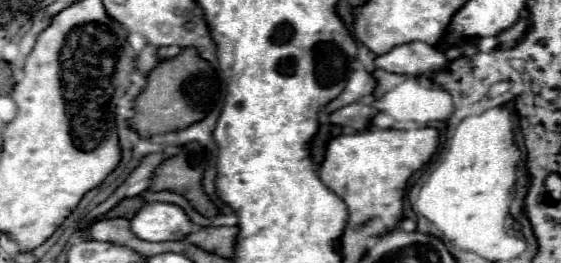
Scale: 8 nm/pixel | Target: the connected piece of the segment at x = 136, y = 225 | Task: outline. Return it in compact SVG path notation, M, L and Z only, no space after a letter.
M145 204L131 218L133 234L139 240L147 242L167 242L167 240L183 240L193 224L185 216L185 212L175 204Z

